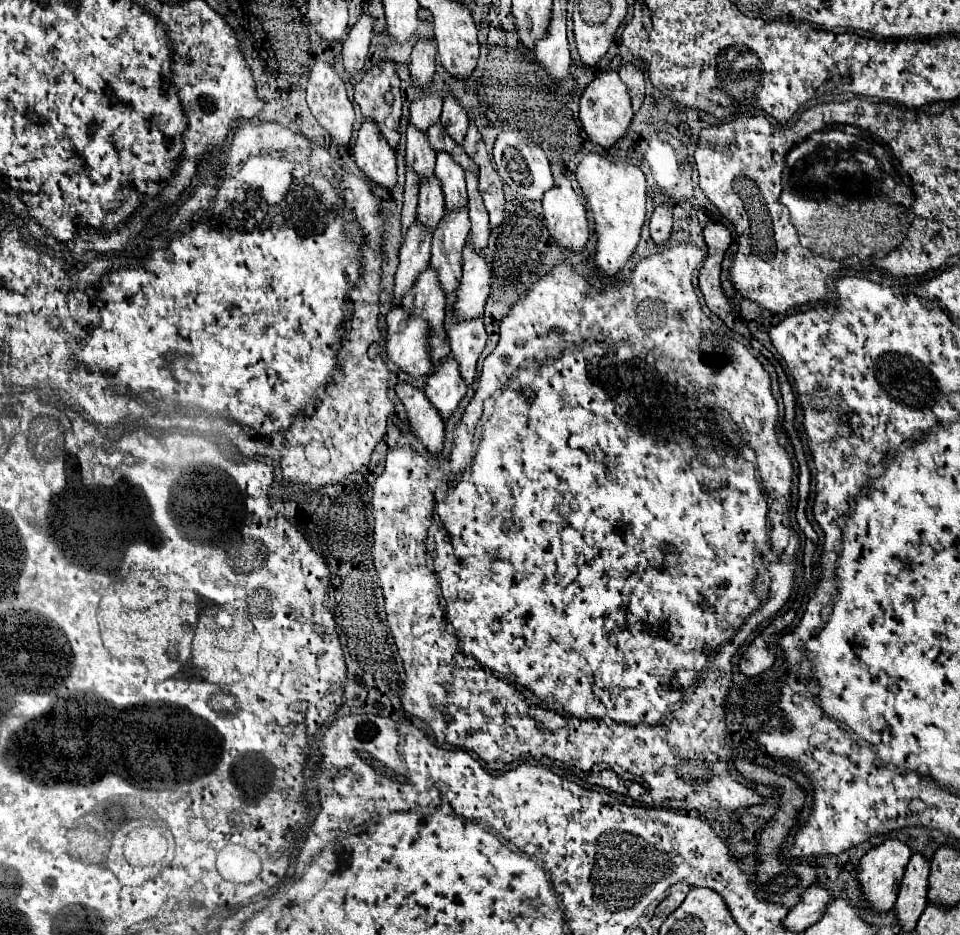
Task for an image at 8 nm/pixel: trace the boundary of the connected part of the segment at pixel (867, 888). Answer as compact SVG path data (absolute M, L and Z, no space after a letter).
M888 839L882 845L870 849L860 859L860 865L858 865L858 883L860 883L860 891L864 895L864 901L868 903L868 907L872 911L884 913L884 911L890 911L894 907L896 895L898 895L898 889L900 889L900 881L902 881L902 875L906 871L906 865L908 865L910 857L912 857L912 853L910 853L910 849L902 841Z

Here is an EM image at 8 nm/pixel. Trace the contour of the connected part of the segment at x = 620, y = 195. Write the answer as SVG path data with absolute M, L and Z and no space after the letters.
M598 153L584 155L576 171L576 181L580 183L582 195L588 201L588 207L594 215L596 231L596 269L606 277L614 277L624 269L632 257L640 231L646 217L646 179L638 165L608 159Z

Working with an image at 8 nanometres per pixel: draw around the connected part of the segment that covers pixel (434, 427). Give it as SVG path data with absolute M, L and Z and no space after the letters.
M410 383L396 385L396 395L404 403L412 433L426 451L436 457L444 447L444 423L440 413L424 397L424 391L412 387Z

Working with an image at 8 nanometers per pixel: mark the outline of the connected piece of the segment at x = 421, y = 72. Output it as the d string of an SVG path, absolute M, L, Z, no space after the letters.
M418 39L410 55L410 77L414 87L422 89L434 79L434 61L436 61L436 41Z

